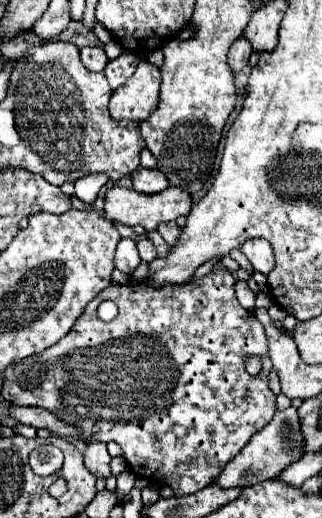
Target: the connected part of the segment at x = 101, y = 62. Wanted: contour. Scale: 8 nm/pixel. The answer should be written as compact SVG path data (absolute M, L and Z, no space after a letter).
M83 47L81 61L89 71L103 71L109 59L107 59L103 47Z

